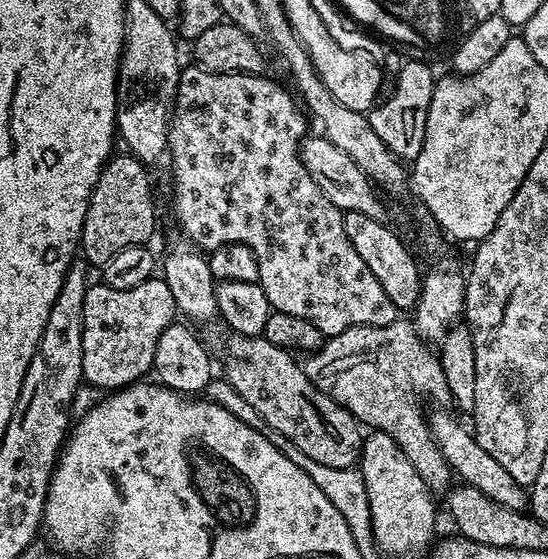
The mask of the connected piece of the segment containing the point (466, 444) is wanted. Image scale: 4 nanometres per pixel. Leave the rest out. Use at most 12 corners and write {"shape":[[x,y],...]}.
{"shape":[[429,410],[432,439],[459,482],[525,510],[528,493],[448,410]]}

